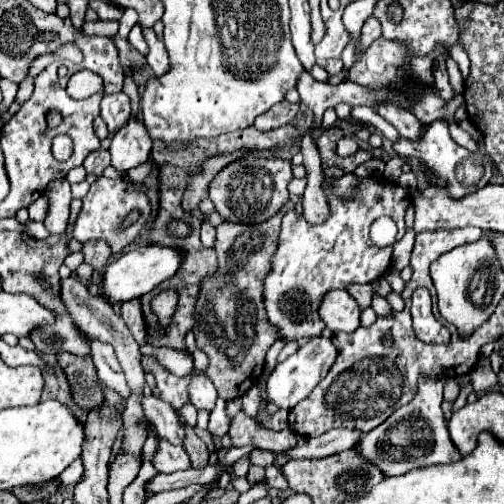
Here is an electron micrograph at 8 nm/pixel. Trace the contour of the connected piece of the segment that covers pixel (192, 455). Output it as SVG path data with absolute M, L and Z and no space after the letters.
M183 423L183 425L187 427L187 429L185 429L183 449L187 451L187 455L189 455L189 459L191 459L191 467L201 469L201 467L205 467L205 465L207 465L207 461L209 461L209 451L207 451L205 443L197 437L195 429L193 429L193 427L189 427L187 423Z

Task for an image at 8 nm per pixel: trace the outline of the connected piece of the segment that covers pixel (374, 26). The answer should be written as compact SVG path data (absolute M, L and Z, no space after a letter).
M369 17L362 29L361 29L361 43L363 43L363 49L367 49L375 39L381 37L381 23L377 21L377 17Z

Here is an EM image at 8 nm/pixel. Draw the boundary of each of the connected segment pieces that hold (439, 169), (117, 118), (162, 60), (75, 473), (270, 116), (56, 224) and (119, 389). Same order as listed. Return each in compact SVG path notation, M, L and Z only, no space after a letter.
M435 121L435 123L431 123L429 129L427 129L427 135L423 137L421 143L413 143L413 141L409 141L409 139L401 139L401 141L397 141L393 147L395 147L395 151L397 151L401 157L411 157L411 159L419 159L419 161L423 161L423 163L425 163L425 165L427 165L427 167L429 167L439 179L445 181L445 189L449 191L449 197L451 197L451 199L463 199L465 195L475 193L477 189L485 187L485 185L491 181L491 173L493 173L493 169L491 169L489 163L485 165L485 177L483 177L483 179L479 181L479 185L475 185L475 187L461 185L461 183L455 179L455 165L457 165L461 159L465 159L465 157L469 155L469 151L467 151L465 147L459 147L459 145L451 139L445 121Z
M123 91L117 93L117 95L103 97L103 101L101 101L101 117L105 119L111 133L117 131L123 123L127 123L129 113L131 113L129 97Z
M145 29L143 31L143 37L145 37L147 45L149 45L149 53L147 53L149 67L153 69L155 77L165 75L169 71L169 67L171 67L169 55L167 55L167 49L165 49L165 43L155 37L155 31L153 29Z
M81 458L73 461L69 467L60 474L57 479L61 482L61 487L66 487L70 485L75 485L81 480L83 476L83 463Z
M281 101L279 105L273 105L271 111L259 115L253 125L255 125L259 131L269 131L269 129L275 129L275 127L283 127L283 125L287 125L287 123L295 117L297 109L299 109L297 103Z
M57 179L51 181L45 189L45 197L49 201L47 217L45 217L45 227L49 233L57 235L63 233L69 221L69 203L71 203L71 185L67 179Z
M91 339L91 357L93 357L93 363L97 367L97 373L99 373L99 379L111 387L115 393L119 393L121 399L129 399L131 395L131 389L127 387L127 381L125 381L125 375L123 375L123 369L111 349L111 345L103 345L101 341L95 341Z

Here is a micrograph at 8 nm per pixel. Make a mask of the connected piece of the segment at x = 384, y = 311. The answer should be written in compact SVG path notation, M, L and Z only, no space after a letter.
M379 295L373 297L373 311L375 311L377 315L381 315L381 317L387 317L387 315L393 313L391 305L387 303L387 299L385 299L385 297L379 297Z

